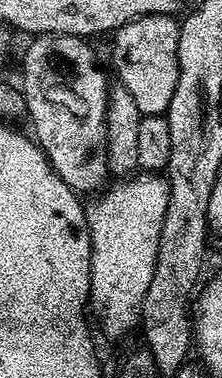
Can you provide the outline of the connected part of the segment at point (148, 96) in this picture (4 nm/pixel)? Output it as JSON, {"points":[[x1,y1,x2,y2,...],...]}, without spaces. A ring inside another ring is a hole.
{"points":[[142,16,115,29,113,39,118,83,133,94,133,102,137,102,137,110,143,116,164,115,173,98,173,90,177,90,179,24,170,16]]}

